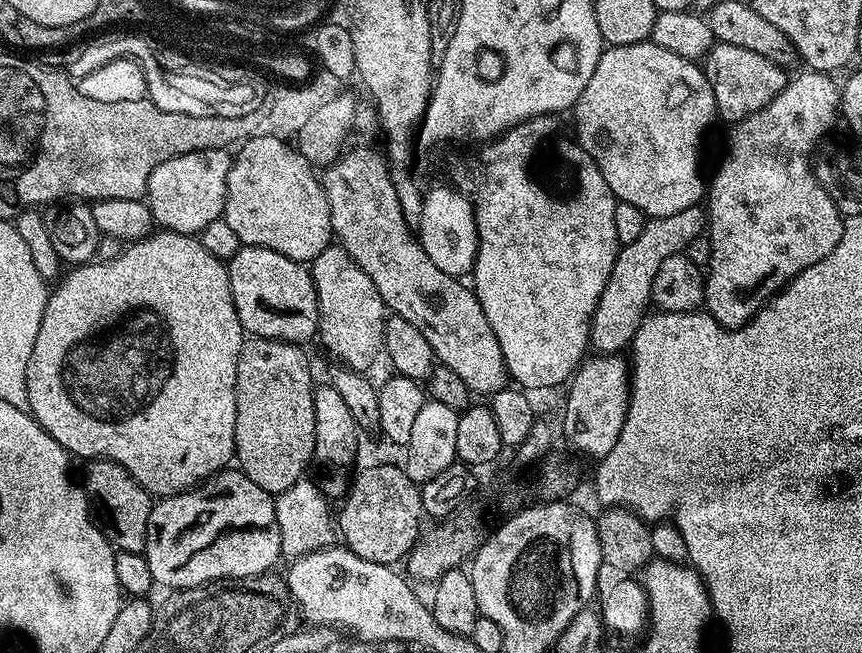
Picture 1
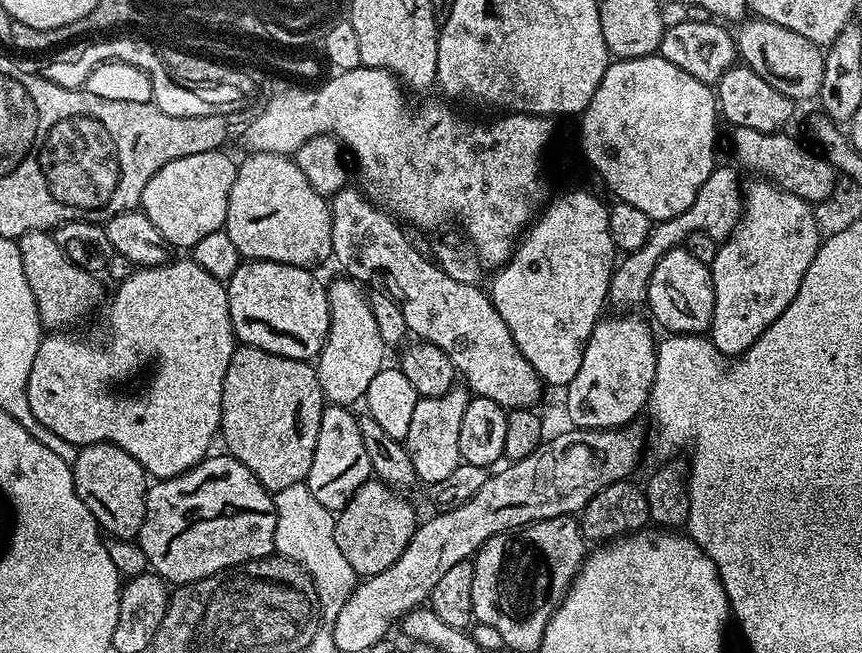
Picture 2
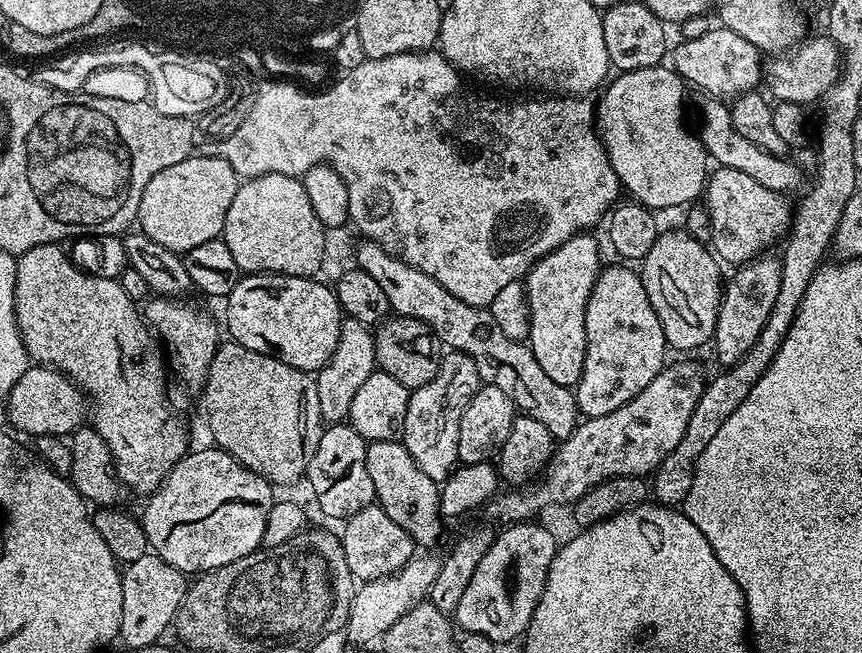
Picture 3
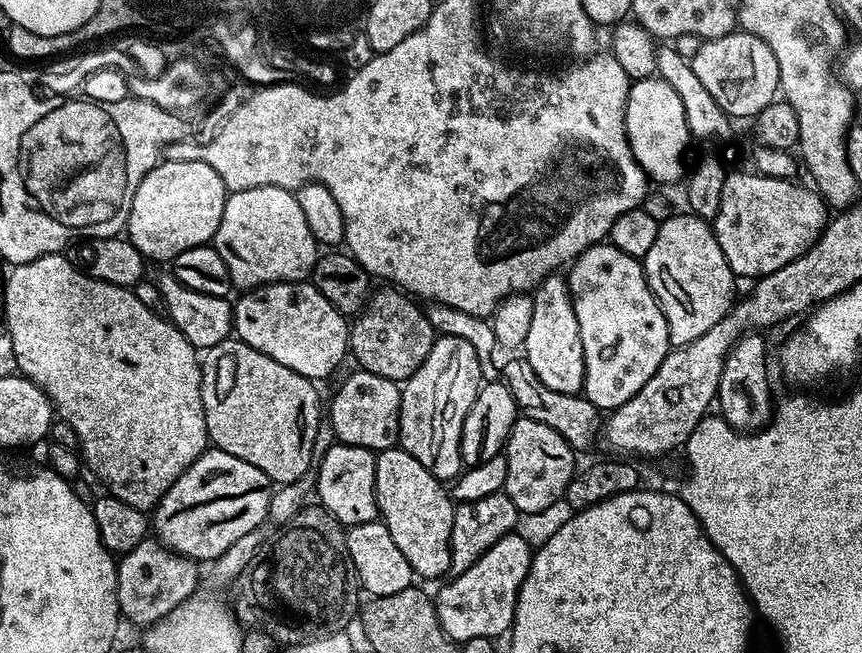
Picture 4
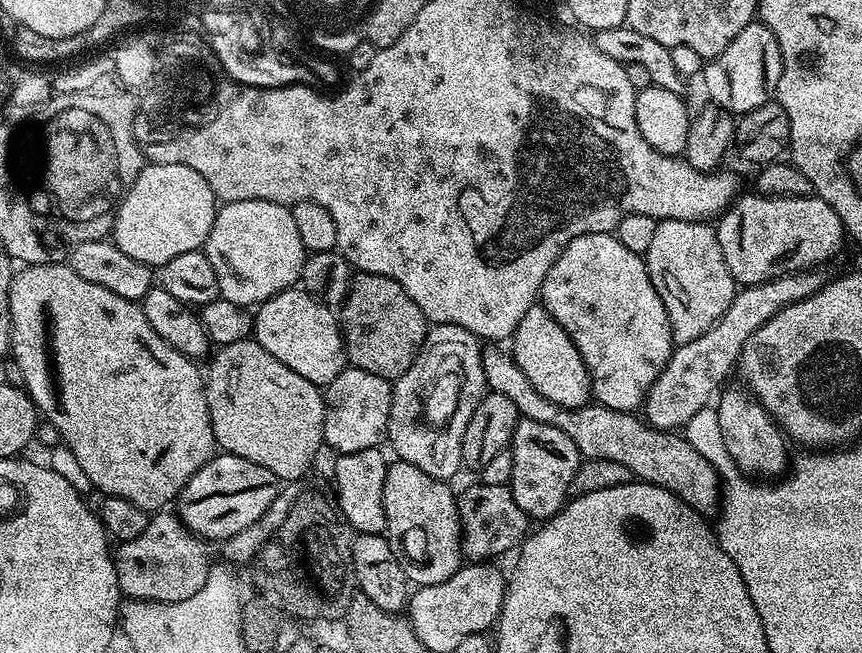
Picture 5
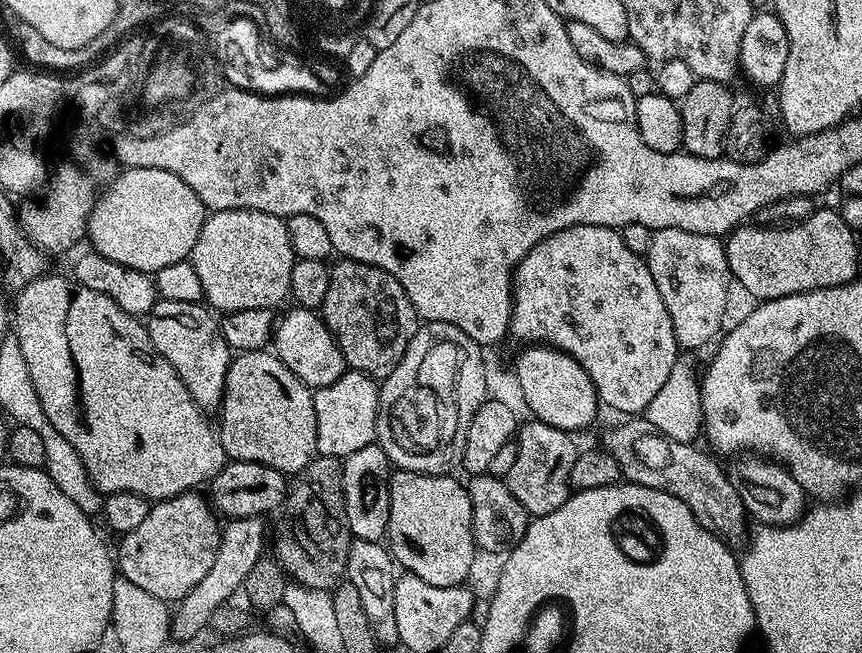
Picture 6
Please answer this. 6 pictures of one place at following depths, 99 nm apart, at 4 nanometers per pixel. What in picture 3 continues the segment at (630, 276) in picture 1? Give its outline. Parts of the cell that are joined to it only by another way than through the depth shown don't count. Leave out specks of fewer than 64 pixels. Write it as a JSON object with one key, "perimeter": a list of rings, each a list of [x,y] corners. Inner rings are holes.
{"perimeter":[[[717,167],[709,175],[702,200],[710,214],[710,226],[714,226],[711,247],[725,265],[747,264],[767,253],[771,244],[779,245],[787,237],[794,217],[793,205],[788,205],[785,193],[766,190],[754,178],[729,168]]]}

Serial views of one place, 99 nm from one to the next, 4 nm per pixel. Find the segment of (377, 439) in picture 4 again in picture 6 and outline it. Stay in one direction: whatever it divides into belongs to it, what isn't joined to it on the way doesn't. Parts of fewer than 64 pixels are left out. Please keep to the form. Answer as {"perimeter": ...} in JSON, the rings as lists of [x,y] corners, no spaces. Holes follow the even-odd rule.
{"perimeter":[[[345,371],[338,382],[313,391],[314,418],[318,418],[318,442],[316,451],[321,456],[341,458],[370,446],[376,440],[376,423],[380,405],[380,389],[377,381],[364,372]]]}

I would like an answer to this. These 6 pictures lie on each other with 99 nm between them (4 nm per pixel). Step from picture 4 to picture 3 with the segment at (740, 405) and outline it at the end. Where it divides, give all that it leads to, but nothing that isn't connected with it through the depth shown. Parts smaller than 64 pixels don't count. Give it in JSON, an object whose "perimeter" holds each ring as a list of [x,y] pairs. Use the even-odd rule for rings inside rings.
{"perimeter":[[[761,254],[747,264],[739,265],[732,277],[727,277],[720,297],[720,309],[716,319],[716,356],[721,365],[734,364],[754,346],[758,334],[762,334],[762,326],[766,326],[766,318],[770,318],[770,310],[774,310],[774,300],[778,298],[778,288],[782,282],[781,257],[773,254]]]}

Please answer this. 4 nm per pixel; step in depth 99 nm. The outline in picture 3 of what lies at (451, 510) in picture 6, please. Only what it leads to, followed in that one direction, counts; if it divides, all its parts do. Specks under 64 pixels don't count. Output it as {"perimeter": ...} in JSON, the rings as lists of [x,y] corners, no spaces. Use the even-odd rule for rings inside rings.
{"perimeter":[[[399,439],[371,441],[366,450],[366,470],[374,482],[376,500],[417,545],[432,544],[440,536],[440,490],[437,481],[431,480],[418,462],[406,451]]]}

